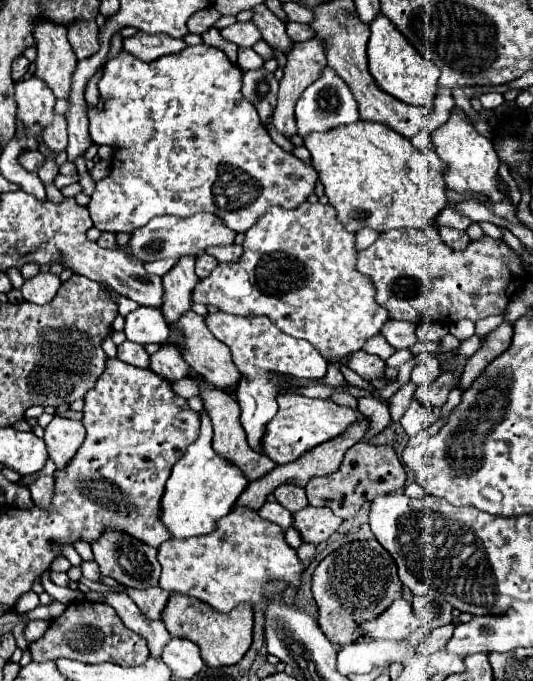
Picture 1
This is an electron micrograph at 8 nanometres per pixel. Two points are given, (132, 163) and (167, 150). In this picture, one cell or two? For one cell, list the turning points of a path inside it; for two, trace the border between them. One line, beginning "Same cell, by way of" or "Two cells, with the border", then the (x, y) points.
Same cell, by way of (133, 168), (155, 143)

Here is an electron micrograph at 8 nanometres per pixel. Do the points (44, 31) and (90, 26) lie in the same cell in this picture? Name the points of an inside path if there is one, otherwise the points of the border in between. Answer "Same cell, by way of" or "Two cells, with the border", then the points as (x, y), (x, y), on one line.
Two cells, with the border (67, 27), (68, 39), (71, 43), (71, 46), (73, 47), (75, 56), (77, 56), (78, 60)

